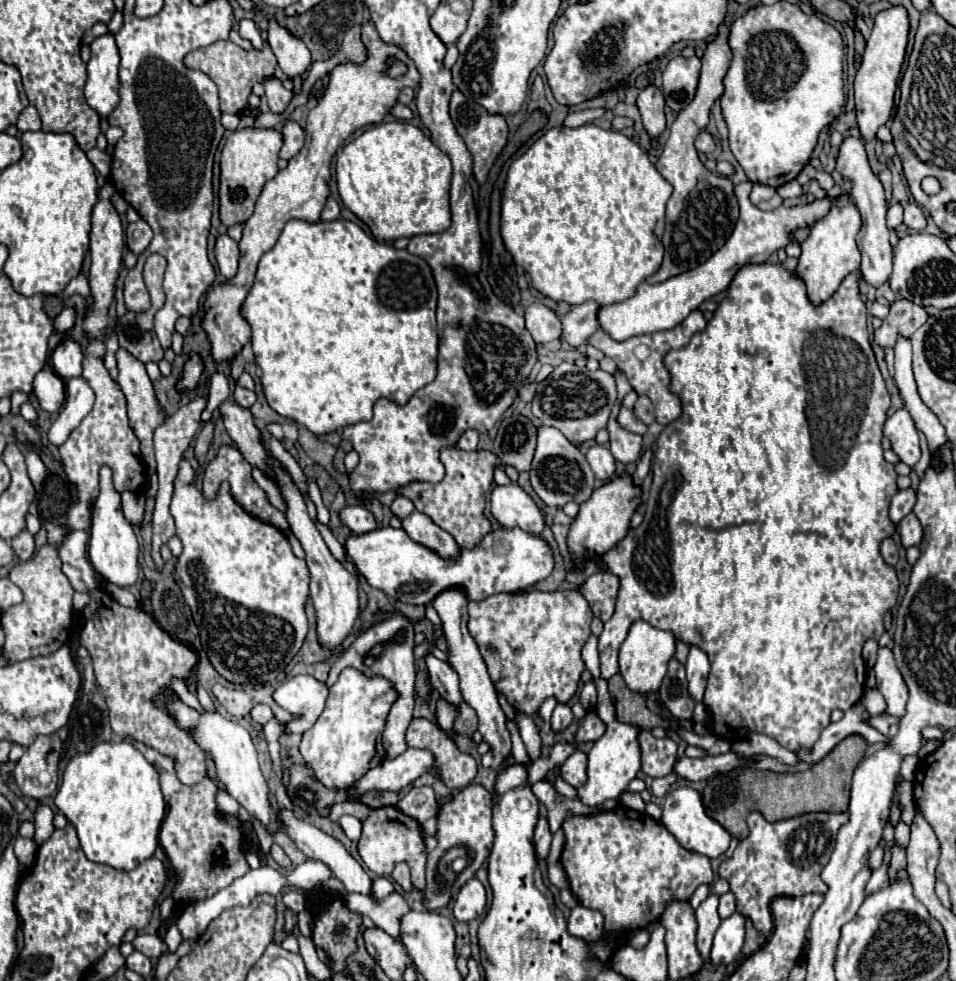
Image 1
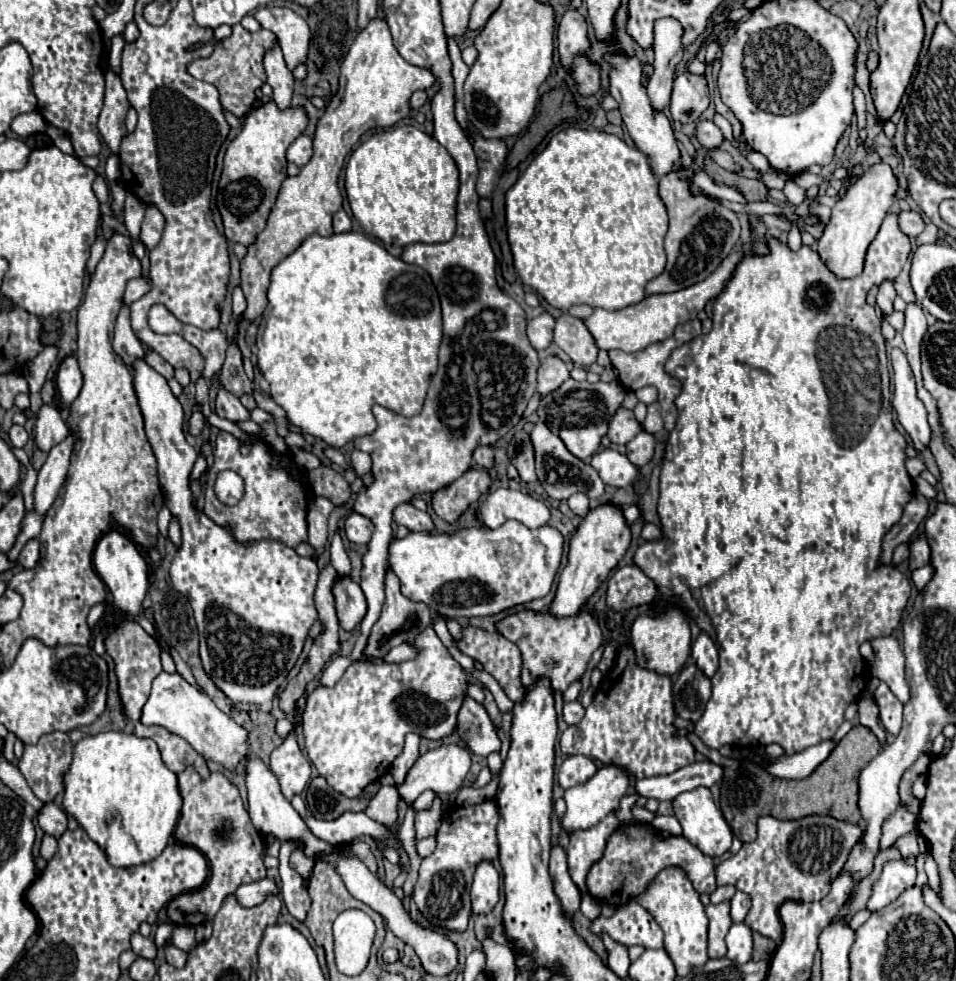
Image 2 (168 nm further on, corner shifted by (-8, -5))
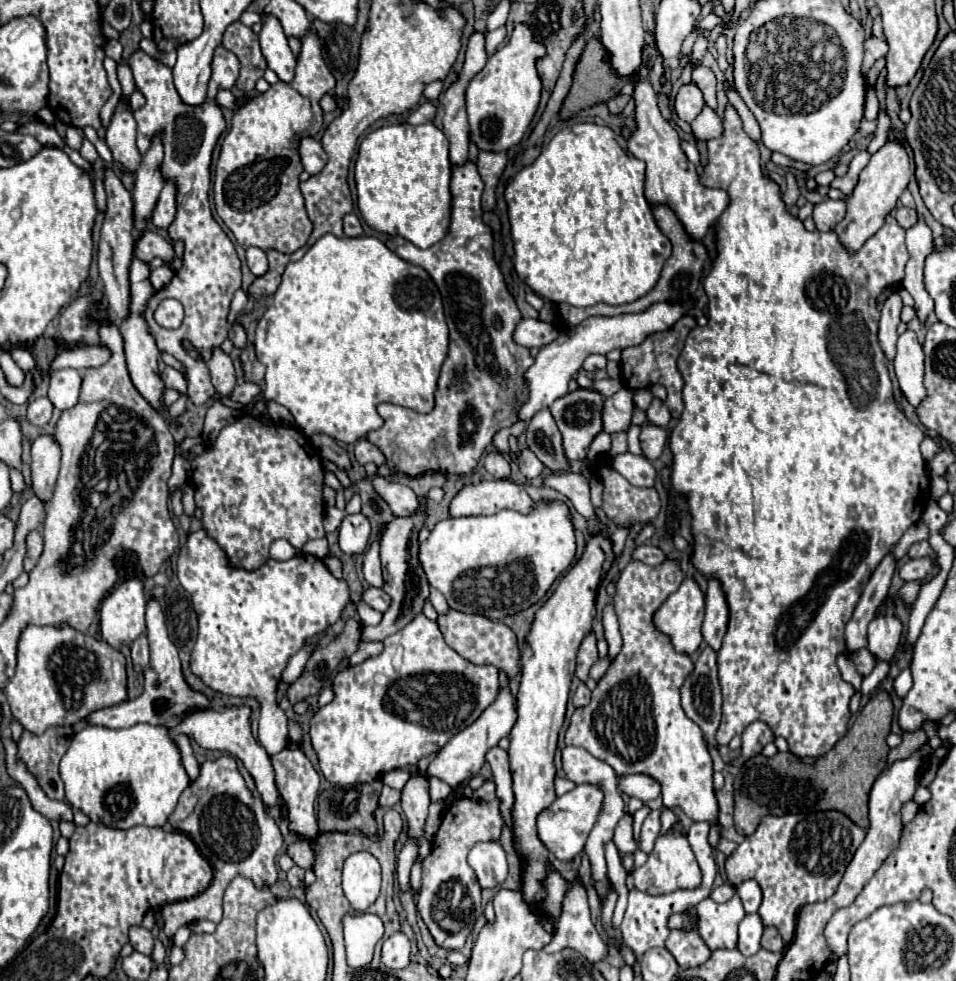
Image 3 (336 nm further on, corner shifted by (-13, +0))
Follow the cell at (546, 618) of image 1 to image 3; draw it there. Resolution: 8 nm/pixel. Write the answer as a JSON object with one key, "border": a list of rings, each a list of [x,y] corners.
{"border":[[[589,633],[581,647],[579,647],[579,653],[577,653],[577,671],[575,675],[581,679],[581,681],[587,681],[589,679],[589,669],[591,665],[599,659],[599,653],[597,653],[597,639],[593,633]]]}

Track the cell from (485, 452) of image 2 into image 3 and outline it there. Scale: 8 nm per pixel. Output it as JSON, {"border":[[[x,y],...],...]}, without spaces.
{"border":[[[499,451],[487,453],[487,457],[485,457],[485,469],[495,479],[509,479],[511,477],[511,465],[509,465],[509,461]]]}

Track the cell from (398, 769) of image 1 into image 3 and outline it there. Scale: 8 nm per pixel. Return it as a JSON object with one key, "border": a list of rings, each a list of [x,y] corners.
{"border":[[[503,687],[497,695],[497,699],[481,713],[481,717],[471,723],[469,727],[465,727],[463,731],[459,731],[431,761],[427,773],[429,775],[449,775],[449,785],[457,787],[463,781],[479,775],[483,763],[485,763],[485,755],[489,749],[493,749],[503,737],[509,735],[509,731],[513,729],[517,721],[517,699],[513,697],[509,687]]]}

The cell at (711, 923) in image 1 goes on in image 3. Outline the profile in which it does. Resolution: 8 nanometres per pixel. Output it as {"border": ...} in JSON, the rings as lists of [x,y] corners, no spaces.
{"border":[[[737,895],[727,903],[715,903],[707,897],[695,905],[695,911],[699,915],[699,935],[711,951],[737,947],[737,927],[747,915]]]}

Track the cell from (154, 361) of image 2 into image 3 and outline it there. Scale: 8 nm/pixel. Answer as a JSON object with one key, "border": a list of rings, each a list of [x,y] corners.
{"border":[[[165,367],[163,371],[163,383],[167,389],[175,389],[179,395],[185,395],[185,389],[187,389],[187,383],[183,381],[183,375],[171,367]]]}

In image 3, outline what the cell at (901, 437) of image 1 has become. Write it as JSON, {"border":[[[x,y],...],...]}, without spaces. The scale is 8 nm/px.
{"border":[[[907,329],[903,335],[899,335],[893,365],[901,391],[905,393],[913,407],[919,405],[927,391],[923,389],[923,349],[921,343],[917,341],[915,331]]]}

